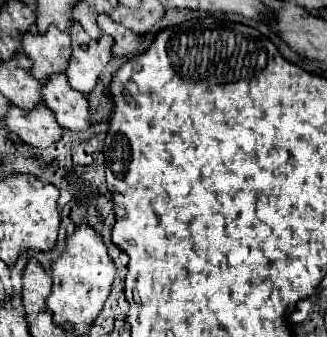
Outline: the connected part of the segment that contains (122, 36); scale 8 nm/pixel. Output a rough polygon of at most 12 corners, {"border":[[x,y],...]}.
{"border":[[100,16],[102,32],[116,42],[114,56],[130,56],[142,34],[120,26],[110,16]]}

